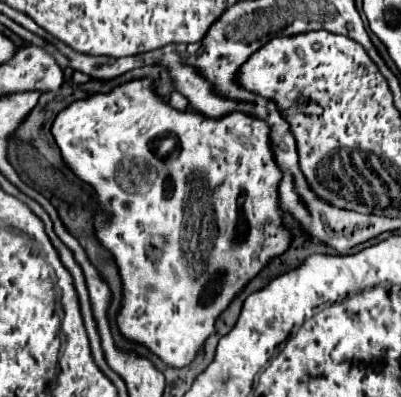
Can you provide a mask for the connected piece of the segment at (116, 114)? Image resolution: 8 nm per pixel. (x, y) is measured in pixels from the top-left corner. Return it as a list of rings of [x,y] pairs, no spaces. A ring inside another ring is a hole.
[[[141,78],[141,80],[125,82],[107,94],[91,94],[83,100],[73,102],[71,106],[67,106],[65,110],[61,110],[55,116],[53,126],[51,126],[51,134],[53,134],[59,150],[61,150],[61,158],[65,162],[65,166],[69,166],[69,170],[79,180],[83,180],[85,184],[89,184],[95,190],[95,196],[97,196],[99,208],[101,208],[101,220],[95,220],[95,216],[93,216],[95,238],[113,256],[113,260],[119,268],[121,284],[123,284],[123,300],[121,300],[121,308],[119,308],[117,318],[115,318],[121,336],[127,338],[129,342],[135,342],[135,344],[149,348],[155,356],[159,356],[167,366],[171,366],[175,370],[189,366],[195,360],[195,356],[203,350],[205,340],[215,330],[217,318],[227,310],[231,300],[273,258],[285,254],[285,250],[291,244],[291,232],[285,228],[283,216],[279,210],[279,184],[281,184],[283,174],[281,174],[281,168],[277,166],[275,154],[271,150],[269,124],[265,120],[247,116],[243,112],[231,112],[223,118],[209,118],[209,116],[205,116],[197,110],[191,110],[191,108],[177,110],[169,102],[165,102],[163,98],[157,96],[153,78]],[[125,182],[149,182],[149,190],[145,190],[143,194],[125,192]]]

